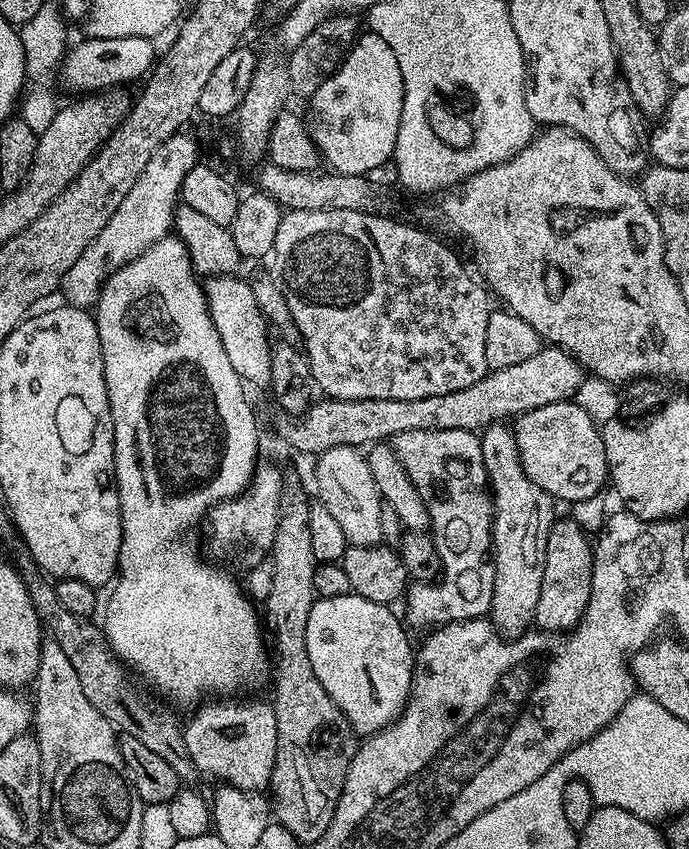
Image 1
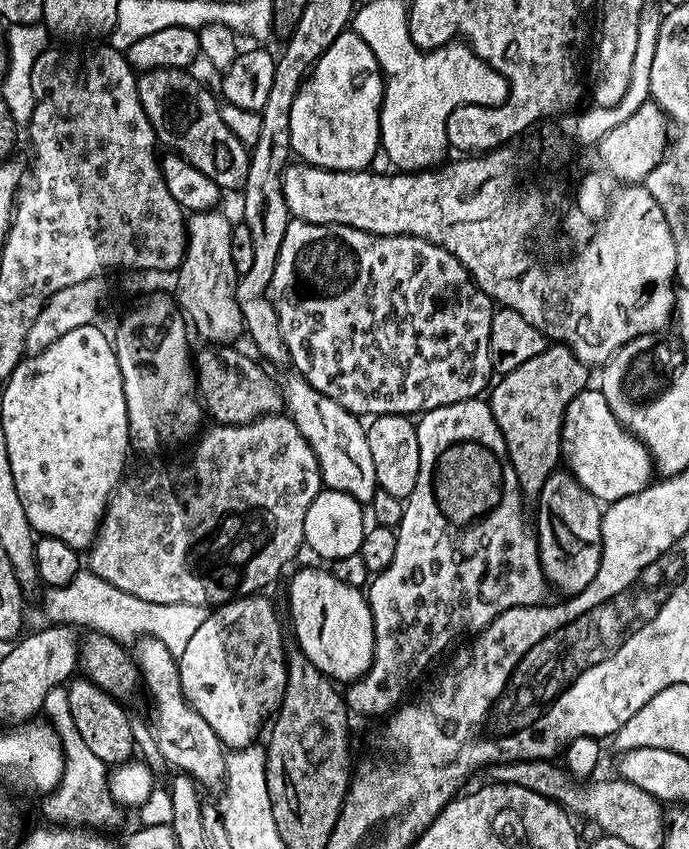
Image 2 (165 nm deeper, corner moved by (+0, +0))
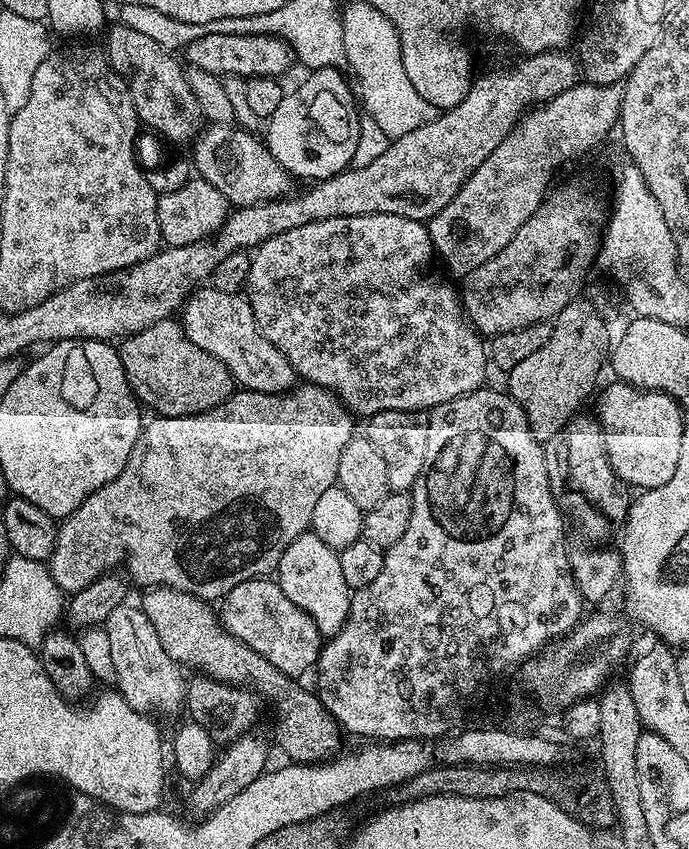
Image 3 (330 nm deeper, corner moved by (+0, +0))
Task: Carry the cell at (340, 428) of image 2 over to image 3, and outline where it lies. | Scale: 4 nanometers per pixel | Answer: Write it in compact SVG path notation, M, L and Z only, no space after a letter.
M201 286L189 296L182 309L184 336L194 346L214 354L218 362L230 370L233 381L250 392L287 392L297 383L298 377L292 363L262 334L254 318L254 310L247 298L240 294L222 294L222 290Z

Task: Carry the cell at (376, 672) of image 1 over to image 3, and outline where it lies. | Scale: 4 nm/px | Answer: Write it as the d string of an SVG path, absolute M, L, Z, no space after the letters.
M311 530L303 532L282 554L274 573L274 579L280 585L282 594L290 598L296 606L310 614L320 630L321 637L331 638L348 621L348 612L352 609L352 592L346 586L346 577L342 575L342 562L337 549L326 546Z

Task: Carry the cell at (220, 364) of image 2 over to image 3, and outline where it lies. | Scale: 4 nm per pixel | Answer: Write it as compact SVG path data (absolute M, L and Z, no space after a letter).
M179 319L154 322L154 326L146 326L146 330L123 337L118 351L137 401L145 409L153 408L156 416L202 414L228 399L234 391L230 370L226 370L214 354L206 354L206 350L194 346L194 342L184 336L184 325Z

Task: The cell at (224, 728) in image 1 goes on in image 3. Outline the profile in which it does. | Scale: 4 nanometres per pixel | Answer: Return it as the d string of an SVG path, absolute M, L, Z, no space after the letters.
M275 579L238 582L234 590L222 597L220 606L218 615L226 631L250 646L250 650L258 650L258 654L262 654L262 658L266 658L266 662L274 665L284 676L297 678L319 660L322 637L318 626L310 614L290 602L286 594L282 594Z

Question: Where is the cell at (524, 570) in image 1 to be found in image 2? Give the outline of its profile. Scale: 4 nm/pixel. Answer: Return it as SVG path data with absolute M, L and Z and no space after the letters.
M556 342L546 350L542 350L542 354L530 358L530 362L522 362L522 366L518 366L518 370L503 373L491 385L492 413L498 422L498 430L502 430L502 438L506 438L510 462L514 466L514 474L518 474L520 491L524 493L525 497L539 497L542 486L546 486L546 478L550 478L550 474L557 471L562 460L560 435L562 434L564 411L583 388L589 387L588 372L590 372L589 365L583 364L563 343Z

